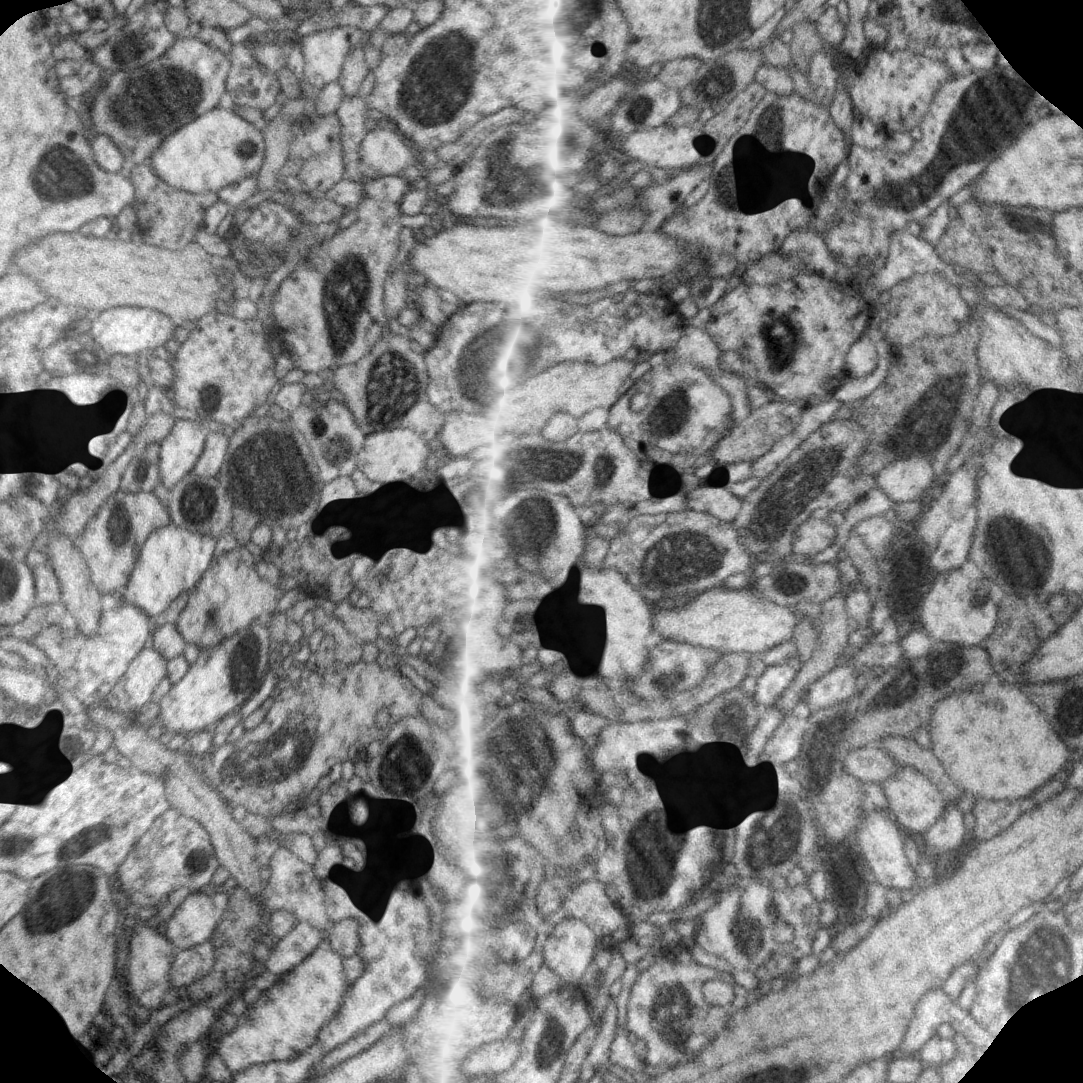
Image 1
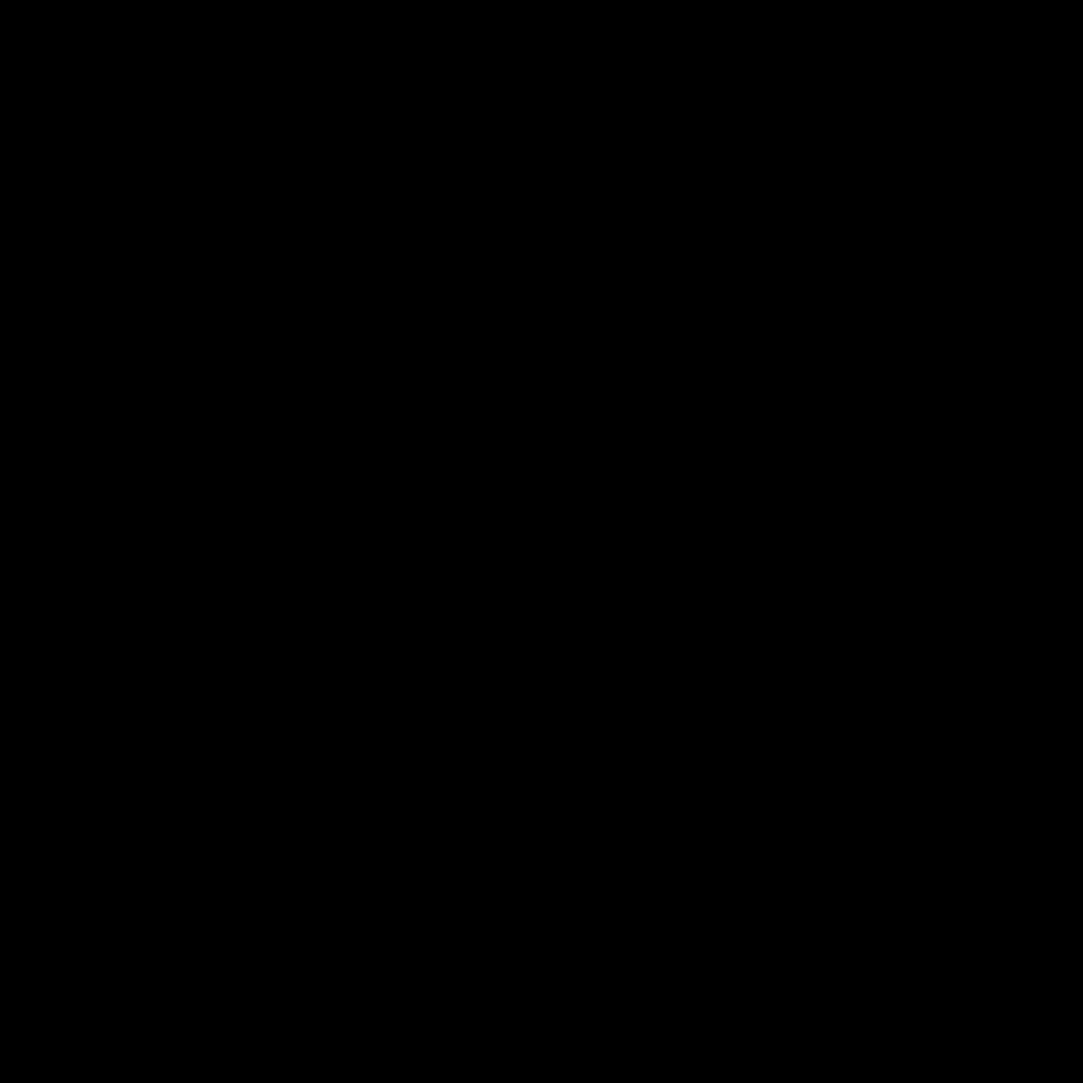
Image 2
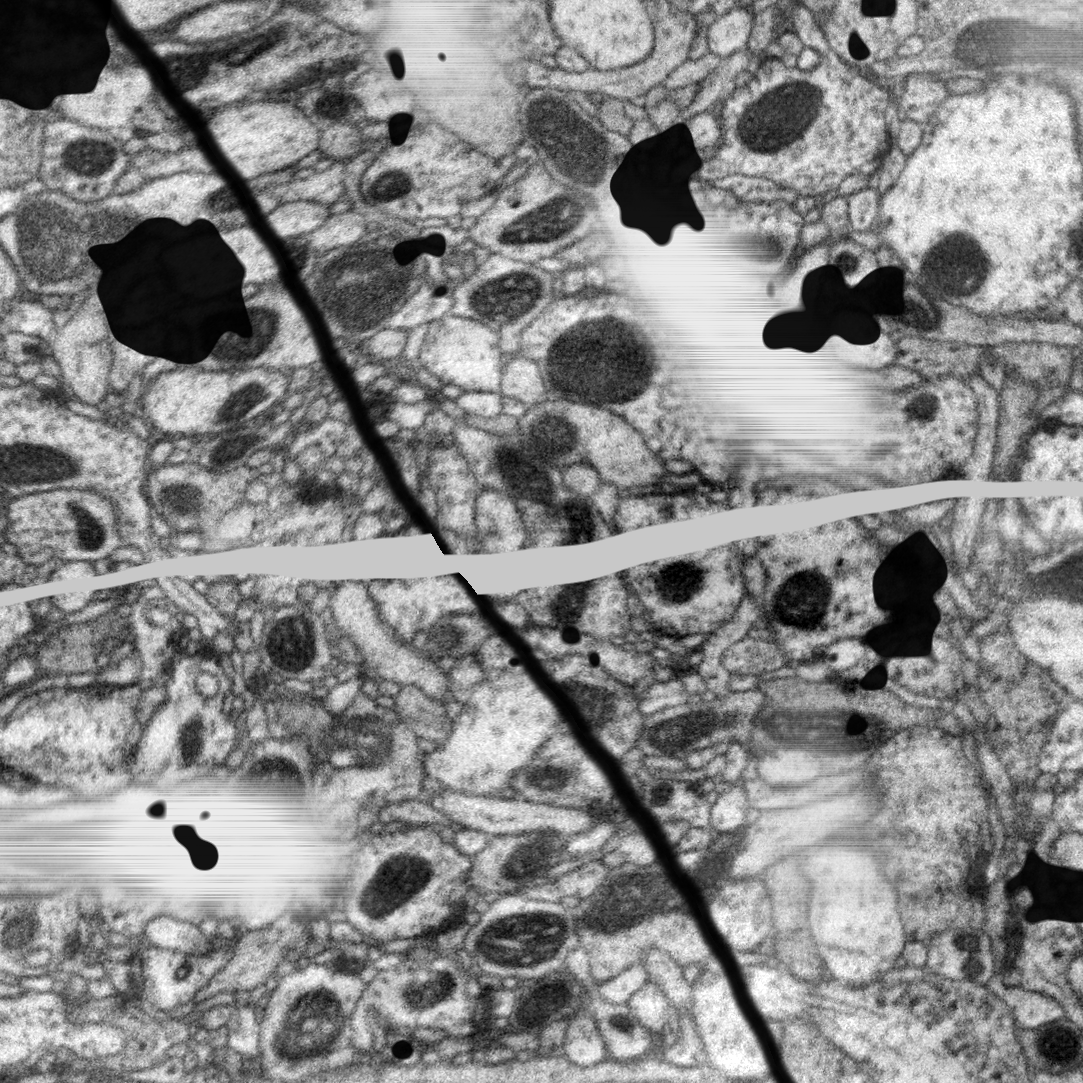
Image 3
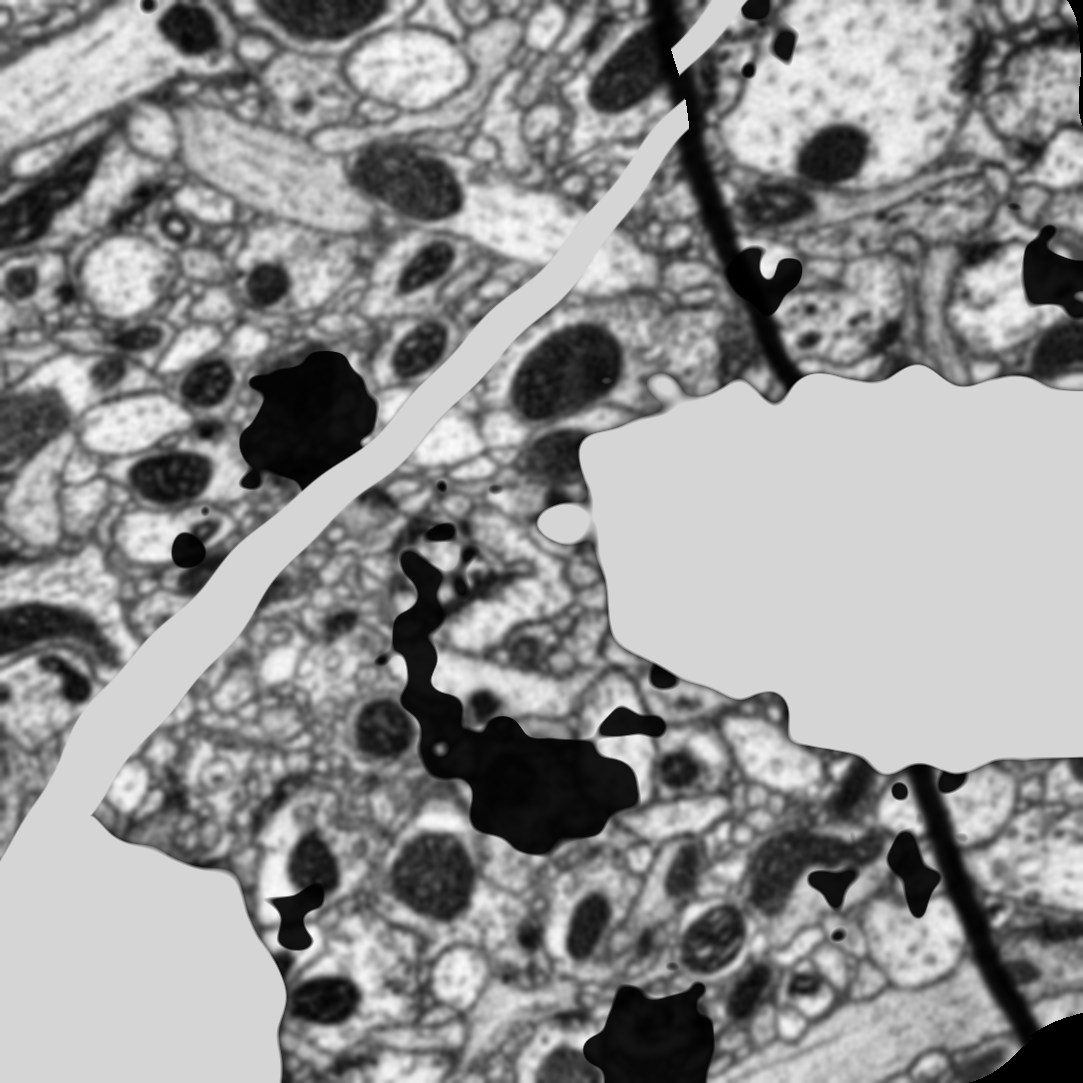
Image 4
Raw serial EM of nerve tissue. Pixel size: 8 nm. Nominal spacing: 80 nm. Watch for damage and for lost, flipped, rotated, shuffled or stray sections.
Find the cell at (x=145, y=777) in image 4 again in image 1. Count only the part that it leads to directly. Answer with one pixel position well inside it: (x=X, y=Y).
(x=193, y=922)

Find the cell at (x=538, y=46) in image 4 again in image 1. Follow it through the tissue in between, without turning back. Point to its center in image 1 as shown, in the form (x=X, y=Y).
(x=325, y=53)

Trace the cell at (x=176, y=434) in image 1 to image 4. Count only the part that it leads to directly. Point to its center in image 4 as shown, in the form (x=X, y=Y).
(x=193, y=343)

